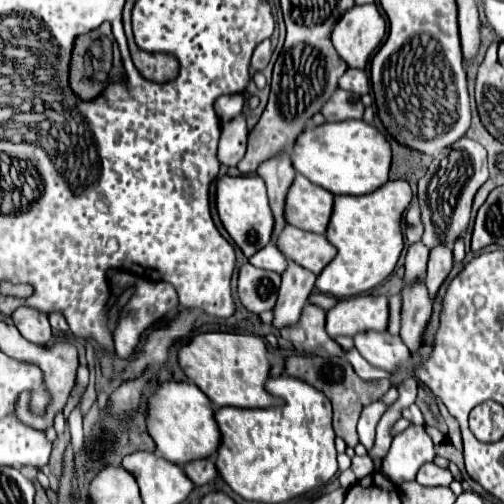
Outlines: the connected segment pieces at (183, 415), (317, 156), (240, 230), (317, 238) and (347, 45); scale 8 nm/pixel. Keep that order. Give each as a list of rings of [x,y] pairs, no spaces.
[[[163,383],[155,395],[149,399],[149,435],[153,437],[159,455],[167,461],[183,467],[197,459],[211,457],[219,445],[219,425],[209,397],[193,383]]]
[[[339,121],[339,123],[323,123],[313,127],[311,131],[303,131],[299,141],[293,147],[293,167],[297,173],[305,175],[311,183],[321,185],[333,195],[367,195],[389,181],[389,165],[391,165],[391,145],[383,133],[379,133],[373,125],[365,121]]]
[[[239,175],[239,177],[219,177],[217,181],[217,211],[223,227],[233,237],[233,241],[241,247],[245,257],[251,257],[259,249],[263,249],[271,239],[273,215],[267,201],[265,181],[259,175]]]
[[[287,225],[287,229],[283,229],[279,235],[279,251],[295,259],[295,263],[303,265],[305,269],[311,269],[315,275],[319,275],[337,255],[337,249],[327,241],[325,235],[315,235],[293,225]]]
[[[355,5],[331,33],[339,57],[351,69],[365,69],[367,61],[385,37],[385,19],[375,5]]]

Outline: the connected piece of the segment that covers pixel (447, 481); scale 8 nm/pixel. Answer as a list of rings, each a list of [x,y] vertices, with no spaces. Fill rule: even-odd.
[[[427,463],[419,469],[417,473],[417,483],[421,485],[429,485],[429,487],[435,487],[435,485],[443,485],[443,487],[449,487],[453,483],[453,475],[449,469],[443,469],[443,467],[437,467],[435,463]]]

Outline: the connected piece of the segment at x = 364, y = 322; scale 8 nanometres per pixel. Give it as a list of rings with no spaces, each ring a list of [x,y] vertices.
[[[357,295],[341,299],[327,311],[329,337],[355,337],[361,331],[385,331],[389,323],[389,299],[385,295]]]

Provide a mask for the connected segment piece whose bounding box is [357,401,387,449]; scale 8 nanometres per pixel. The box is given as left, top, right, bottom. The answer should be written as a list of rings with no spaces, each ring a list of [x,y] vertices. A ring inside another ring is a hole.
[[[377,401],[377,403],[367,405],[367,407],[363,409],[361,417],[359,417],[359,425],[357,425],[359,441],[361,441],[367,449],[371,449],[373,443],[375,443],[375,427],[377,427],[377,423],[379,423],[379,419],[381,419],[381,415],[383,415],[385,411],[387,411],[387,405],[381,403],[381,401]]]

